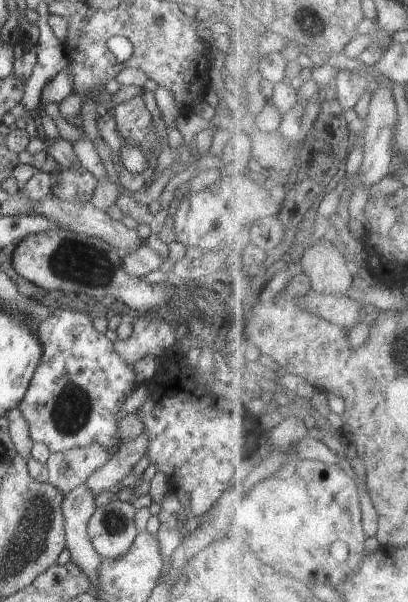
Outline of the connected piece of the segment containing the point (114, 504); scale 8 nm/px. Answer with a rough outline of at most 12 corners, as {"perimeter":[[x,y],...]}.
{"perimeter":[[131,503],[96,507],[87,532],[101,558],[122,557],[138,535]]}

